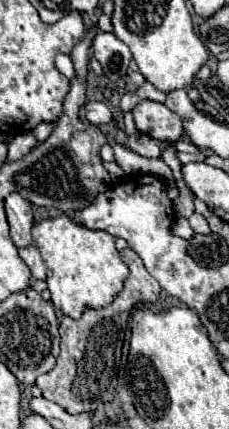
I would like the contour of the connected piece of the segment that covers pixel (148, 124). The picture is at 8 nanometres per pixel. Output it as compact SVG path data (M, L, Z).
M146 100L146 102L140 102L132 112L134 112L138 132L148 134L150 138L156 138L162 142L164 140L176 142L184 134L180 116L168 110L164 104Z

